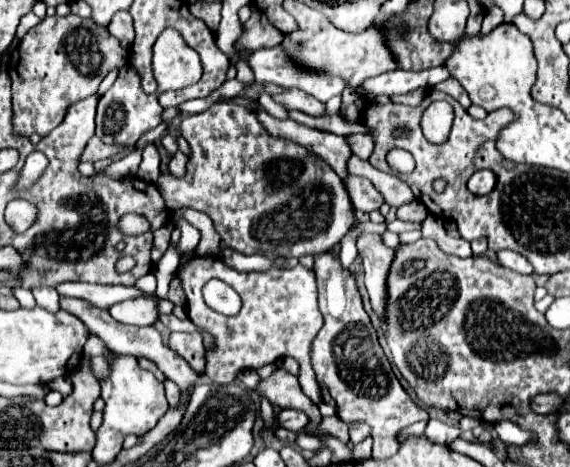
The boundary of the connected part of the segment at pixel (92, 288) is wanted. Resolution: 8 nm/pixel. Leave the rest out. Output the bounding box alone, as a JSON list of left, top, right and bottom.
[56,283,142,309]

